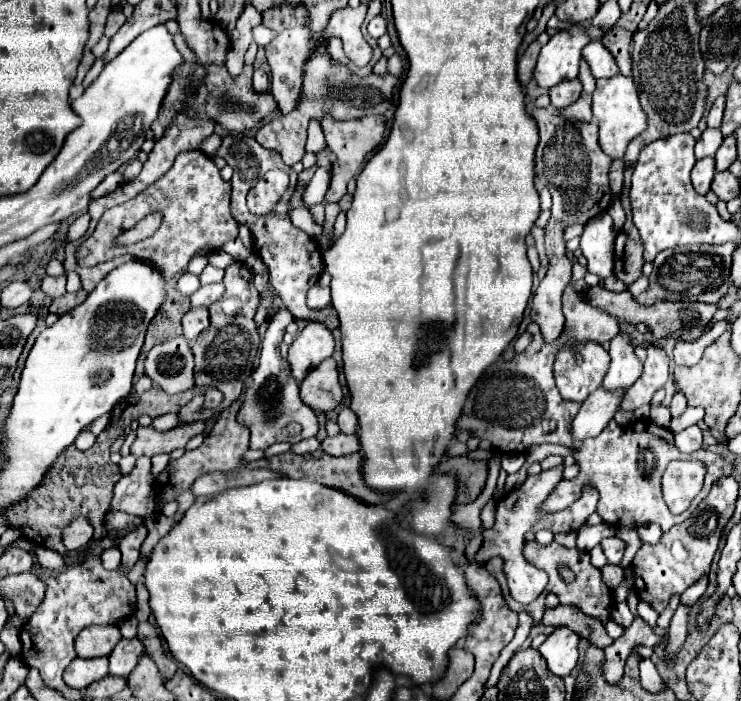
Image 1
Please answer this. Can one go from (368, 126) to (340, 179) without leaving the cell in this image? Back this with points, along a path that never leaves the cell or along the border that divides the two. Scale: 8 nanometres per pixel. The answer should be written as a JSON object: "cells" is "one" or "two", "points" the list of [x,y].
{"cells":"one","points":[[354,154]]}

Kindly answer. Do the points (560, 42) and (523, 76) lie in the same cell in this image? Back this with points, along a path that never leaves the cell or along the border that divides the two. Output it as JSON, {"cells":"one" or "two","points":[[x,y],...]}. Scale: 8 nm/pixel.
{"cells":"two","points":[[532,80],[540,50],[548,43],[550,36]]}

